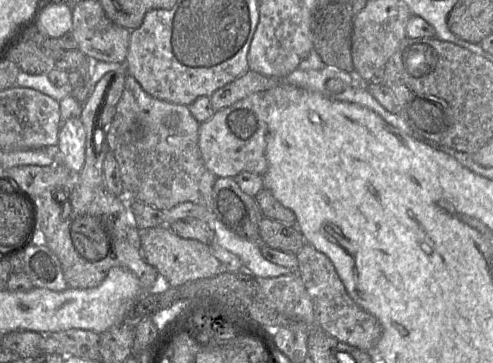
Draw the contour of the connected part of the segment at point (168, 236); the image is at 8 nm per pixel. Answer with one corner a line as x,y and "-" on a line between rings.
167,225
140,230
140,239
144,259
158,271
165,285
178,287
188,281
213,277
224,271
219,260
212,254
209,245
182,238

